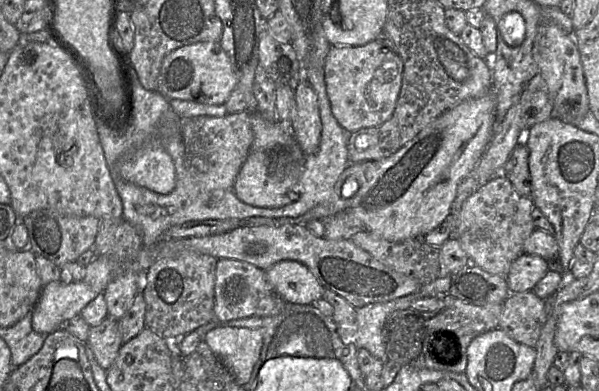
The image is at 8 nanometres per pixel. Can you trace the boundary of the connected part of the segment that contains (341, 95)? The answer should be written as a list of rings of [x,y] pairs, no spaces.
[[[371,41],[361,46],[331,46],[324,76],[331,110],[347,132],[381,125],[394,113],[402,86],[403,62],[398,54]]]

